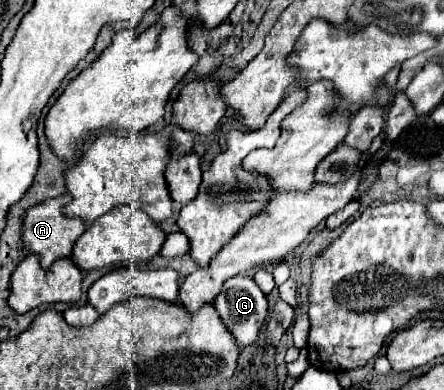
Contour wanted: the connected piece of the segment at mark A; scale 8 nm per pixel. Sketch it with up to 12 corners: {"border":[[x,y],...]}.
{"border":[[68,194],[24,212],[22,244],[42,268],[68,258],[86,230]]}

